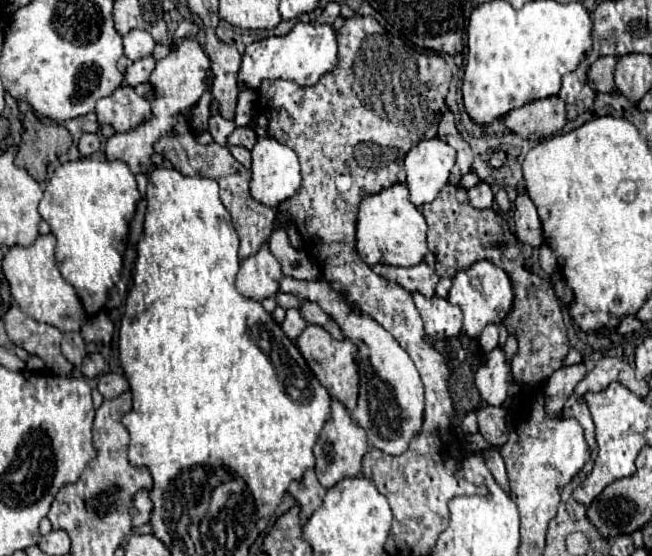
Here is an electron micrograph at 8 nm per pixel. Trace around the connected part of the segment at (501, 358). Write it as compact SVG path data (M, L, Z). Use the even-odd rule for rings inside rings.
M497 346L489 354L485 354L475 374L475 386L487 404L503 406L509 396L511 384L515 384L511 364L507 362L503 348Z

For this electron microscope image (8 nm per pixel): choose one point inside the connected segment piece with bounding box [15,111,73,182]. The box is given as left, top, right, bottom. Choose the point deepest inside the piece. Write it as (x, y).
(37, 138)

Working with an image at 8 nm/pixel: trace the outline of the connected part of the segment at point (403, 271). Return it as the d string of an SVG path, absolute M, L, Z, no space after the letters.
M375 264L373 272L401 284L405 290L409 292L421 292L423 296L431 298L435 296L435 286L439 282L439 276L435 274L433 268L429 268L427 264L417 264L411 268L397 268L397 266L389 266L389 264Z

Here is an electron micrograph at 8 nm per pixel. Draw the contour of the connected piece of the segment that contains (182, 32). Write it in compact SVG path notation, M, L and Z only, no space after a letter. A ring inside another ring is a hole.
M184 20L179 23L177 30L175 31L173 40L175 42L181 41L184 36L194 35L200 29L194 21Z

